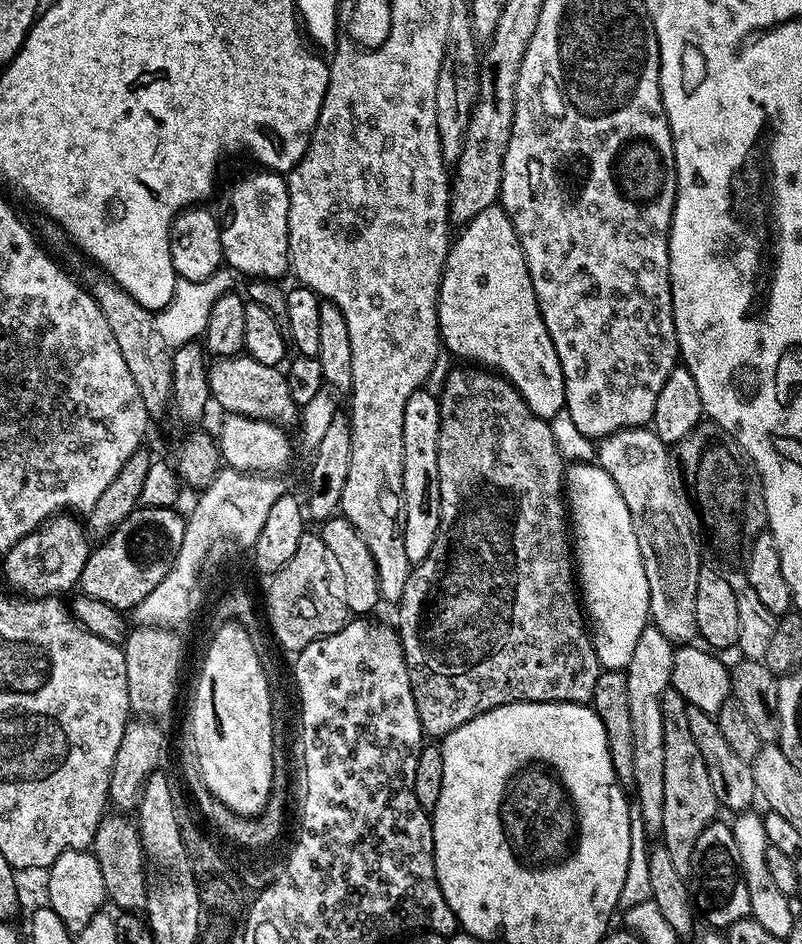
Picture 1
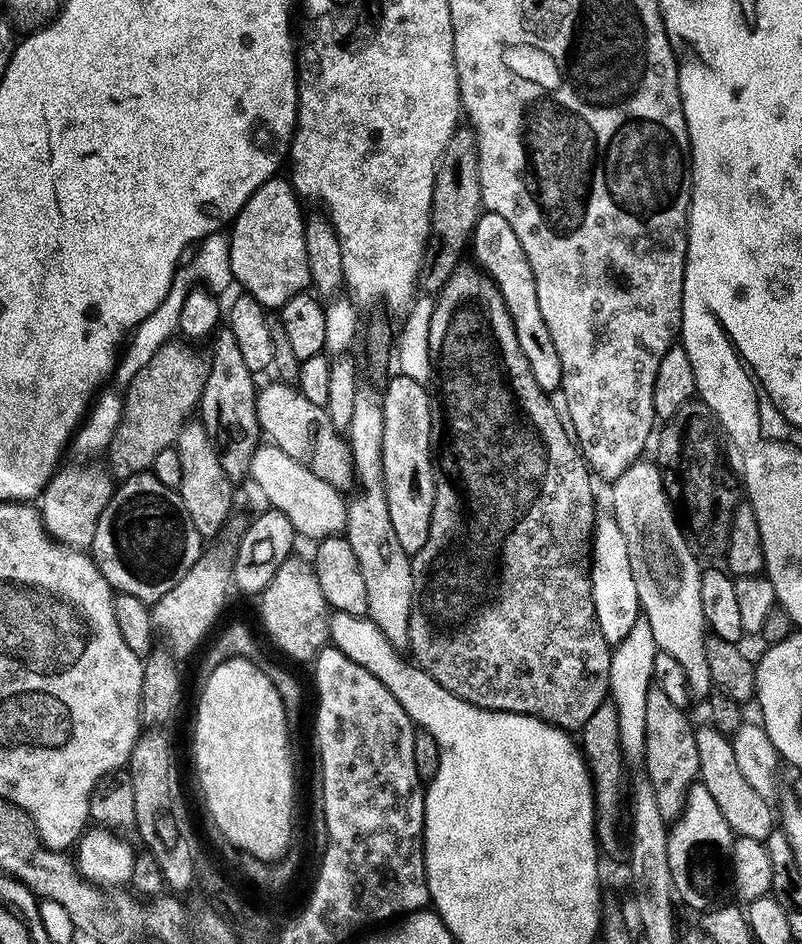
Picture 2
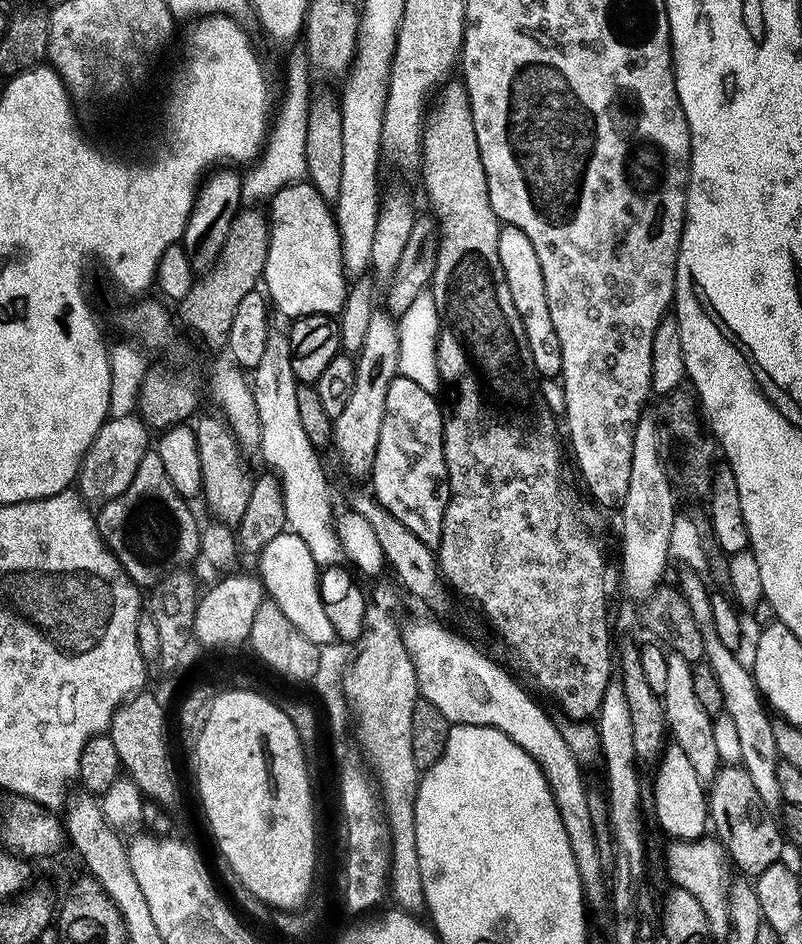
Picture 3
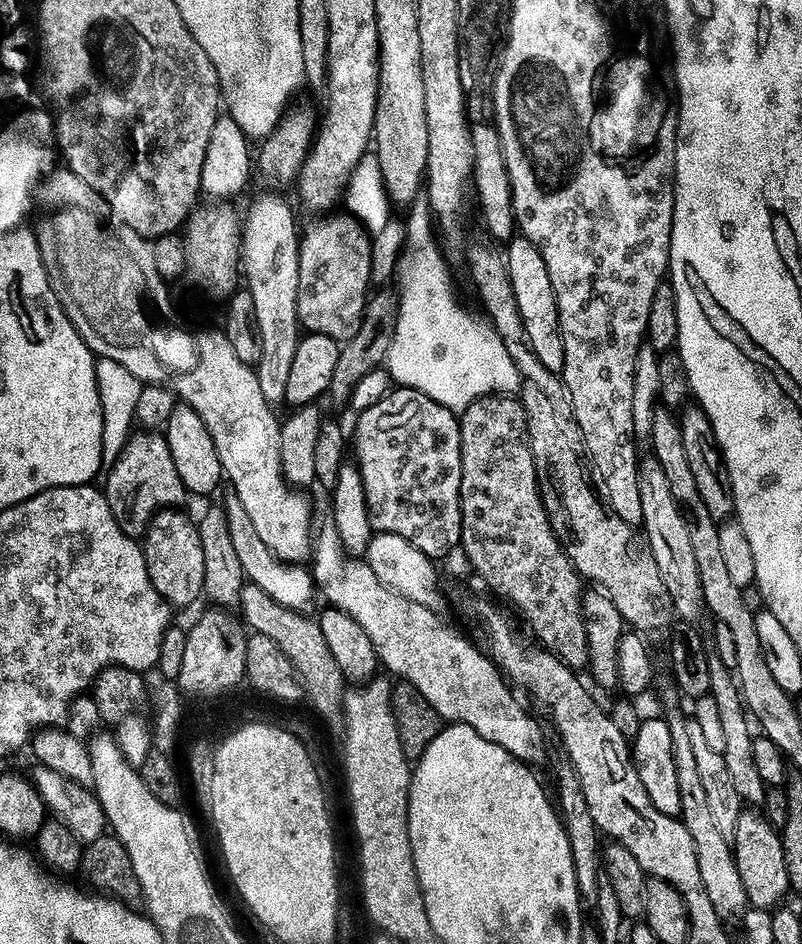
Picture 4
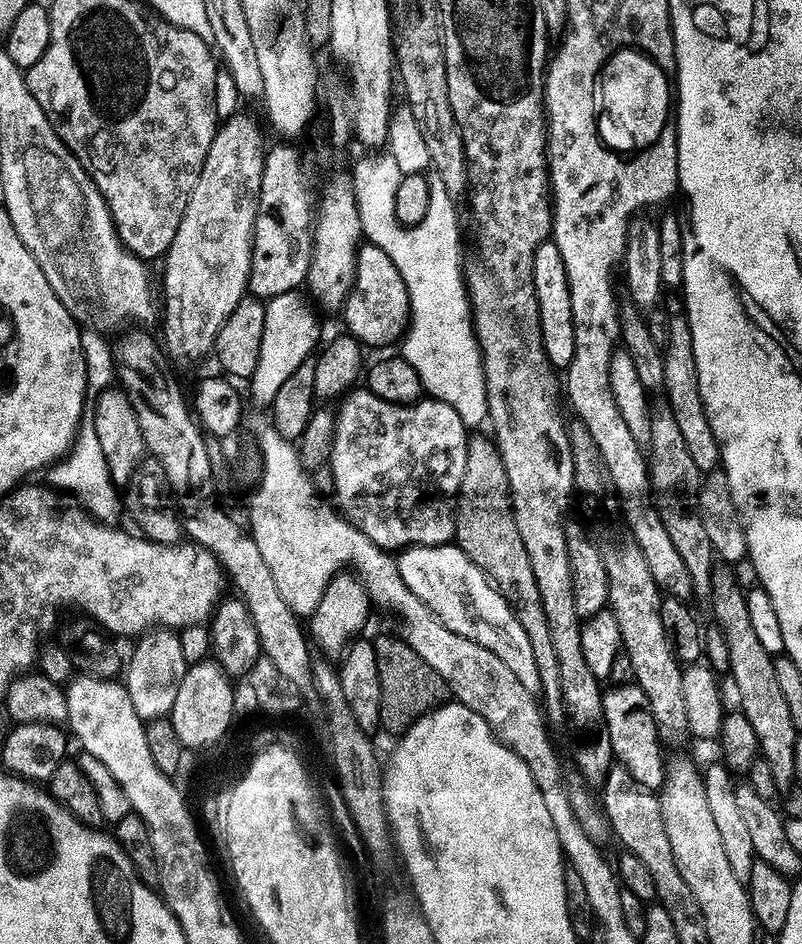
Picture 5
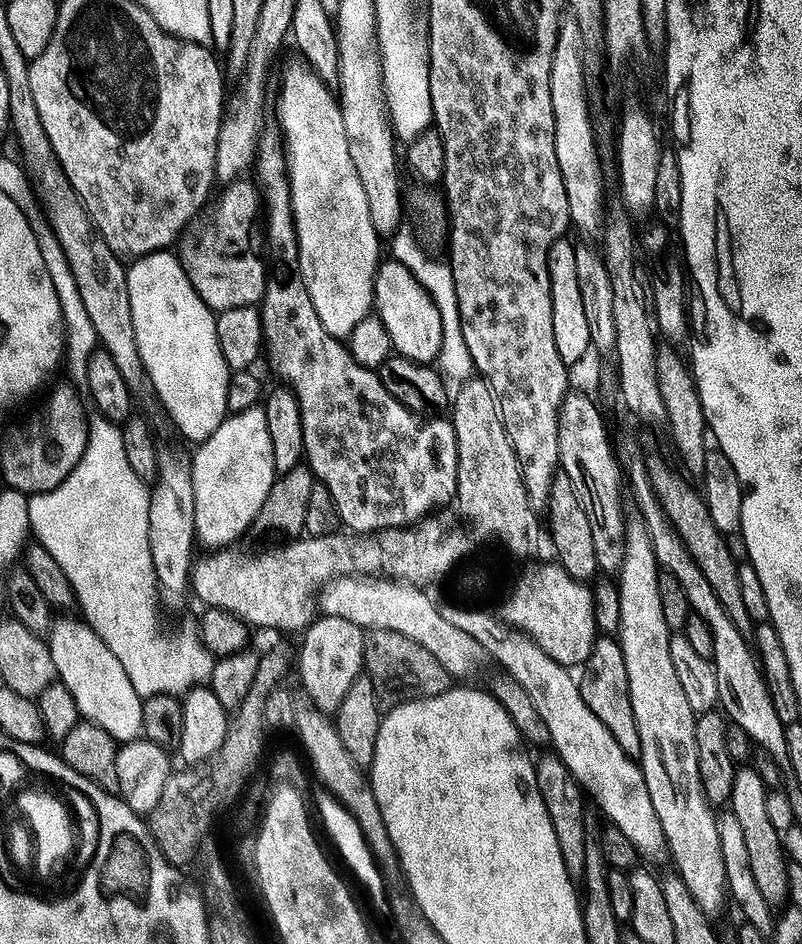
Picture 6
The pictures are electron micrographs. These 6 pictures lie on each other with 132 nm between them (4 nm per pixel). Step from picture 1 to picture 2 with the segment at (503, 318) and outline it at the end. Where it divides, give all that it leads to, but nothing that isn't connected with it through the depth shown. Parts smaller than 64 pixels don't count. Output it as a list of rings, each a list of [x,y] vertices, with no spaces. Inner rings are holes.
[[[484,210],[472,232],[470,252],[476,255],[475,263],[487,272],[498,286],[512,315],[522,354],[526,354],[530,370],[534,370],[534,378],[538,378],[538,386],[542,386],[544,392],[555,393],[562,382],[562,362],[558,358],[558,349],[554,347],[554,342],[550,338],[546,318],[542,318],[542,310],[538,310],[538,290],[534,286],[534,274],[522,250],[522,242],[518,242],[518,234],[514,234],[510,222],[506,222],[502,214]]]

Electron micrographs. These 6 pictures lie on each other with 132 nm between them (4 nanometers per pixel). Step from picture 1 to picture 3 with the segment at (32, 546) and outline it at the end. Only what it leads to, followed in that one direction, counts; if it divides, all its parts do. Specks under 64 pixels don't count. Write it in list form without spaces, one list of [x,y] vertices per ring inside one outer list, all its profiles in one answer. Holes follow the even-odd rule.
[[[130,413],[122,418],[106,420],[83,456],[77,476],[76,488],[85,501],[101,504],[125,492],[138,466],[143,464],[150,450],[150,430],[139,415]]]

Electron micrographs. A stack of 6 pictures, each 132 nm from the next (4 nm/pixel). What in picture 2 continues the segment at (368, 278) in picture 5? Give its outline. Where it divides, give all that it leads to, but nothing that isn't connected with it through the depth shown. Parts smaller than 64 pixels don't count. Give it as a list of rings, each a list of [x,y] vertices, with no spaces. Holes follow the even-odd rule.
[[[273,178],[266,181],[242,206],[236,219],[230,225],[232,241],[230,242],[230,266],[235,276],[235,283],[241,284],[247,295],[256,299],[266,310],[280,310],[288,300],[303,293],[312,284],[311,272],[306,258],[306,238],[304,221],[306,212],[300,209],[301,197],[293,191],[291,179]]]

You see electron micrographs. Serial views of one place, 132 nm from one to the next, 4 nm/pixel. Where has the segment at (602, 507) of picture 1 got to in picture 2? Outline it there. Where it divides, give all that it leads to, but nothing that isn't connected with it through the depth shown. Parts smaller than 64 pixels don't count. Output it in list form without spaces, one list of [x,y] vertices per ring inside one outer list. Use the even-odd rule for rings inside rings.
[[[601,515],[596,521],[596,530],[592,541],[592,593],[594,610],[598,614],[598,626],[609,645],[615,646],[626,638],[634,626],[635,620],[642,614],[636,579],[630,566],[630,554],[626,538],[618,526],[616,517]]]

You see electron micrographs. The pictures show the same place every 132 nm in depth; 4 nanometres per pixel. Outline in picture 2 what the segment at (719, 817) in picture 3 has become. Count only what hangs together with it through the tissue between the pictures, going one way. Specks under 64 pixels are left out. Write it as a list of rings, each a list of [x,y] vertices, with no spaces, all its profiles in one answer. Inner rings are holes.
[[[700,726],[696,728],[696,741],[700,763],[699,783],[704,784],[706,790],[710,790],[710,795],[714,797],[718,810],[722,810],[722,818],[726,818],[730,830],[736,836],[767,841],[768,836],[774,830],[773,805],[764,800],[762,794],[758,794],[754,786],[750,786],[750,782],[746,782],[746,777],[743,776],[738,762],[734,762],[731,739],[716,728]]]

